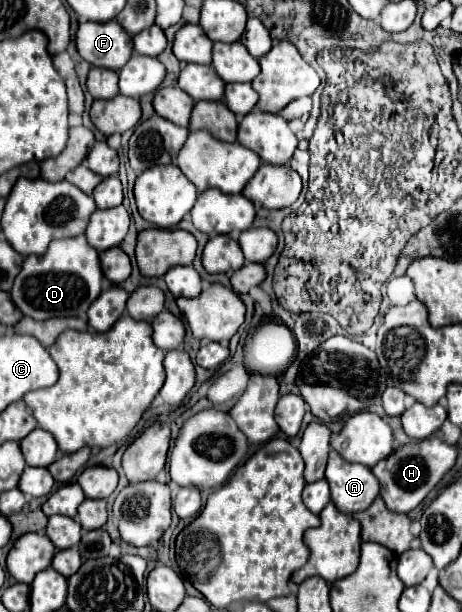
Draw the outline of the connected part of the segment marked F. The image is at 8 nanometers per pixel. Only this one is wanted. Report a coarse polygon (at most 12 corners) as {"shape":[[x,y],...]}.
{"shape":[[117,20],[79,24],[91,66],[121,70],[133,38]]}

